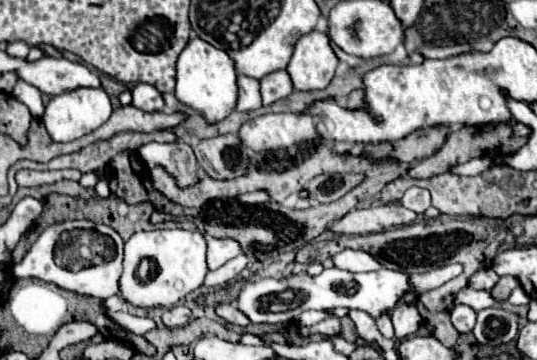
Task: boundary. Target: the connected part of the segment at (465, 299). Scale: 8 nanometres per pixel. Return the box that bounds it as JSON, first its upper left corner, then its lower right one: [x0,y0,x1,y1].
[453,286,497,312]

